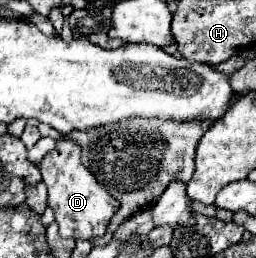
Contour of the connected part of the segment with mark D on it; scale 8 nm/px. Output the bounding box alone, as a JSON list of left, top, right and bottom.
[39,137,119,241]

